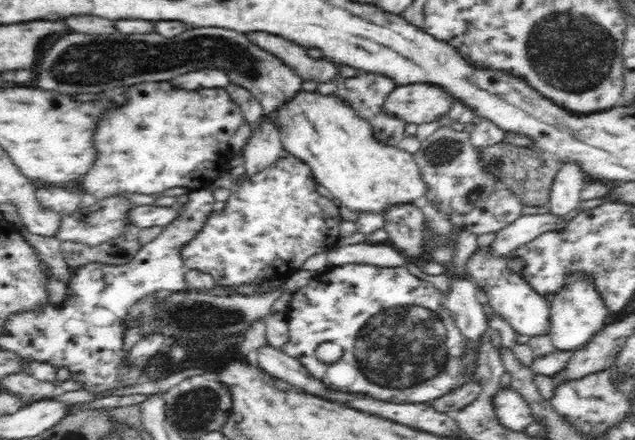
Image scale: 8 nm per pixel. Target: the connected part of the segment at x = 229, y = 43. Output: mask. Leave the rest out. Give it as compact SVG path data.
M191 28L173 38L165 38L157 31L147 34L65 34L49 46L39 60L35 86L41 90L57 90L61 94L91 94L117 87L131 87L143 82L167 82L204 68L219 68L226 72L231 84L239 84L259 99L265 115L276 111L287 99L301 90L302 79L279 57L253 44L245 33L223 28Z

